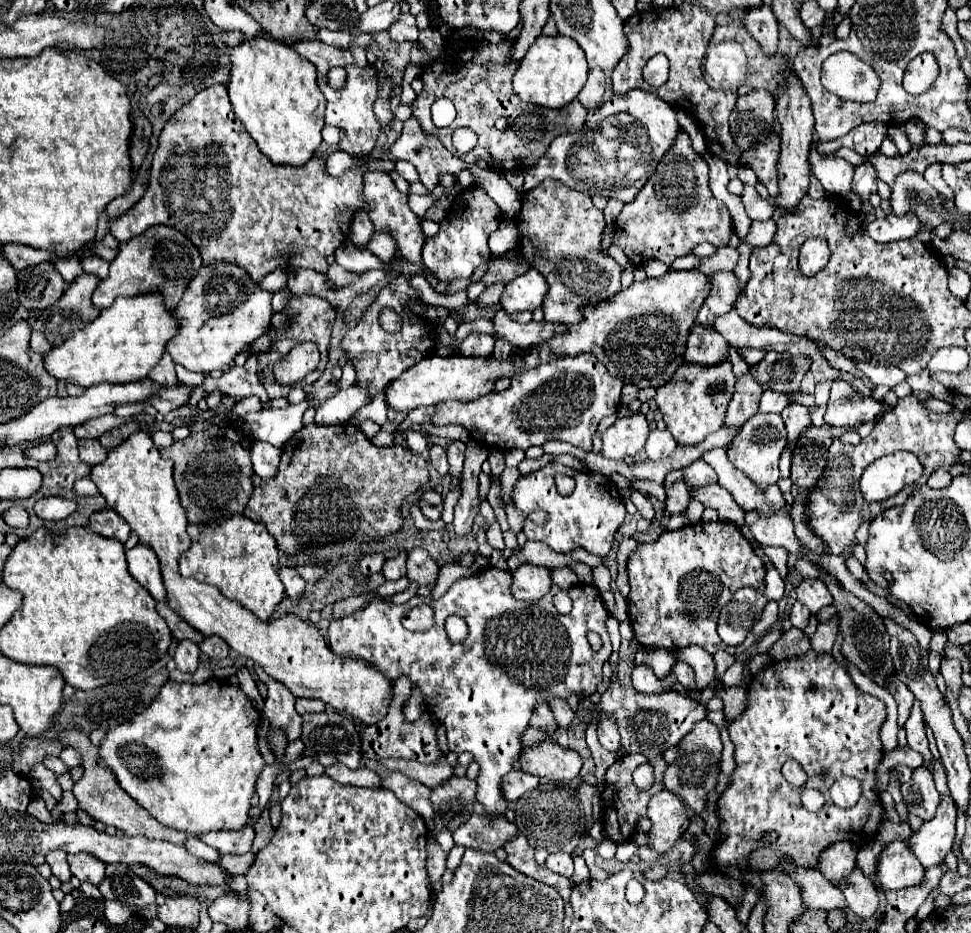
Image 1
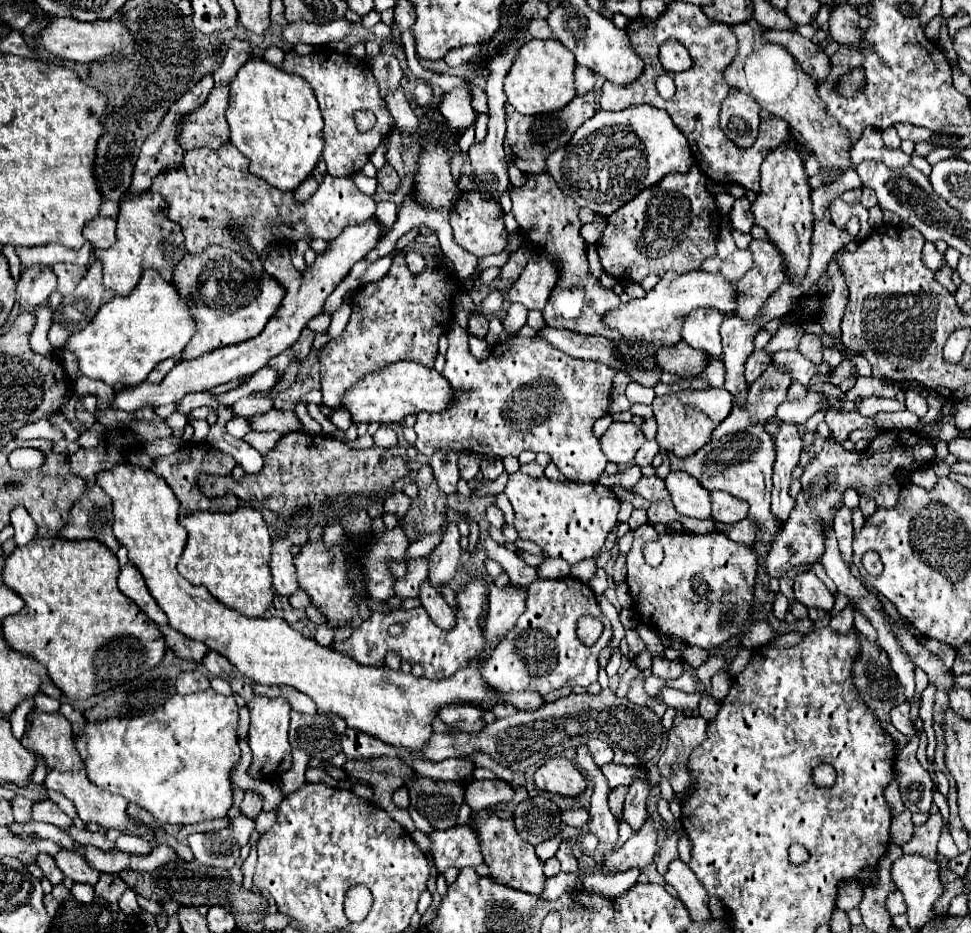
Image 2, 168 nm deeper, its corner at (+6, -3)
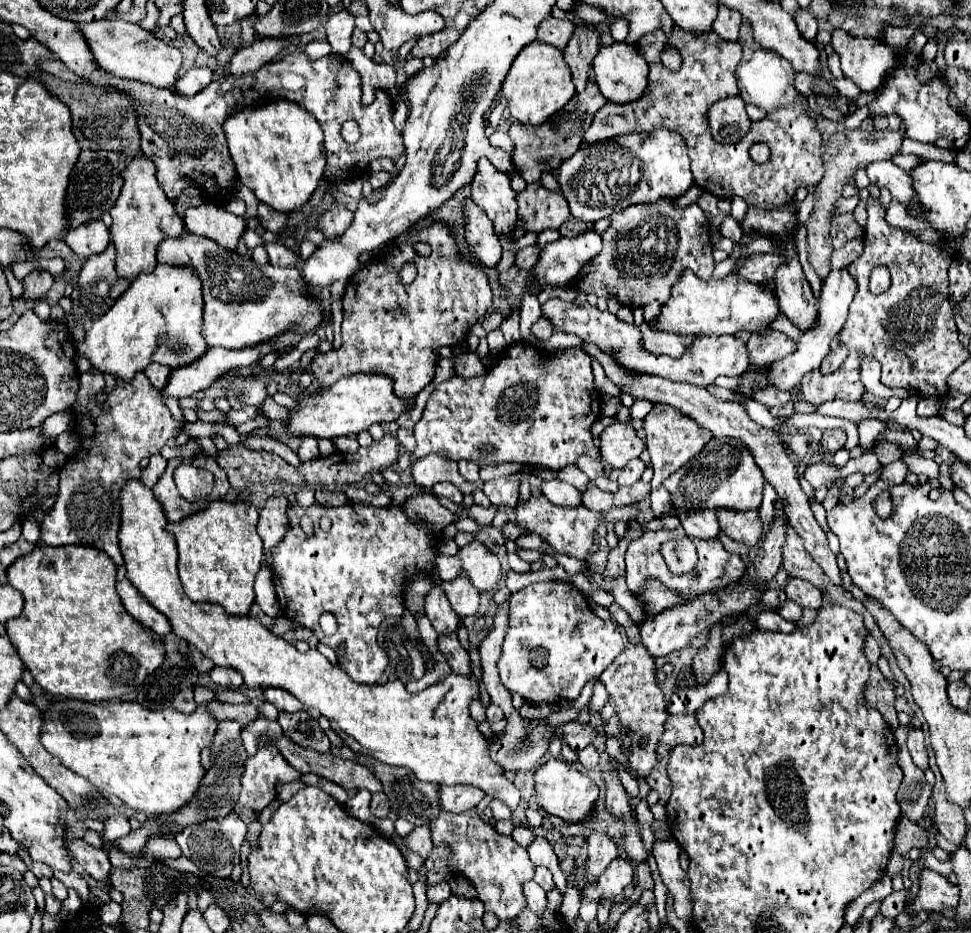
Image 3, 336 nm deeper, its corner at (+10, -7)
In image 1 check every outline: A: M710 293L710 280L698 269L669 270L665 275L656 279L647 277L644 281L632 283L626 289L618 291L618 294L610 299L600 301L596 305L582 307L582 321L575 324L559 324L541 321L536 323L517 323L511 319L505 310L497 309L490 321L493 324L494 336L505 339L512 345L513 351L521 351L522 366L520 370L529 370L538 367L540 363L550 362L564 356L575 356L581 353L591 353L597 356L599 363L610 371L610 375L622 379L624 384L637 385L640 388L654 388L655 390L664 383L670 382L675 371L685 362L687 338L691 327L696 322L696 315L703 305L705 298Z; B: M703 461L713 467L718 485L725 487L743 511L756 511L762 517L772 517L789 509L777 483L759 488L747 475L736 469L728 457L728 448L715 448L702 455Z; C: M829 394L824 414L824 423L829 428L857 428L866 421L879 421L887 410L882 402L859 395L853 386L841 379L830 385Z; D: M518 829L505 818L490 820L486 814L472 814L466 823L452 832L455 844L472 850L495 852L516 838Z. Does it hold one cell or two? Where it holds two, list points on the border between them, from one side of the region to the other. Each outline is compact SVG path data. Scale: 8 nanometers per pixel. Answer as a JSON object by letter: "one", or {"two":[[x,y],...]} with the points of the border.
{"A":{"two":[[565,325],[562,331],[553,333],[545,341],[531,345],[521,351]]},"B":"one","C":"one","D":"one"}

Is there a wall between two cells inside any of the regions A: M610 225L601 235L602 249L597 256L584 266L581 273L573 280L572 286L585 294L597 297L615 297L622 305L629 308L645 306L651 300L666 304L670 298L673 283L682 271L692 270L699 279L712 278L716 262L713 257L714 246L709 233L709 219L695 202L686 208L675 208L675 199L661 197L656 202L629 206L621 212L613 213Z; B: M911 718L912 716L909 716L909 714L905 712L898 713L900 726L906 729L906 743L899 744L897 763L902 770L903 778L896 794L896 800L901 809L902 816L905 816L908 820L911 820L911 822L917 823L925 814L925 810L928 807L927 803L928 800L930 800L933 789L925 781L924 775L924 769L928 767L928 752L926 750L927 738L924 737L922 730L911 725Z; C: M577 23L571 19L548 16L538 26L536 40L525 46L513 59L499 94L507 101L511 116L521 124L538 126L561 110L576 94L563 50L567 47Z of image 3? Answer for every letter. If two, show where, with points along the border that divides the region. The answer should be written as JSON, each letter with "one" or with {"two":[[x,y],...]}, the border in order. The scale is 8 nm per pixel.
{"A":"one","B":{"two":[[905,744],[912,761],[923,769]]},"C":{"two":[[536,40],[549,43],[562,51]]}}

